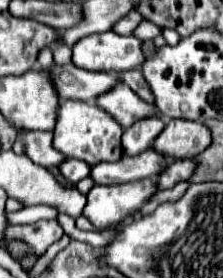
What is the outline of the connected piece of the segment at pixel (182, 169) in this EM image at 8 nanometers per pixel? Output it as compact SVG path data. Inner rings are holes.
M177 159L177 161L171 161L169 167L159 175L157 185L161 189L169 189L175 183L187 181L189 177L193 177L195 169L197 169L197 161L195 159Z

